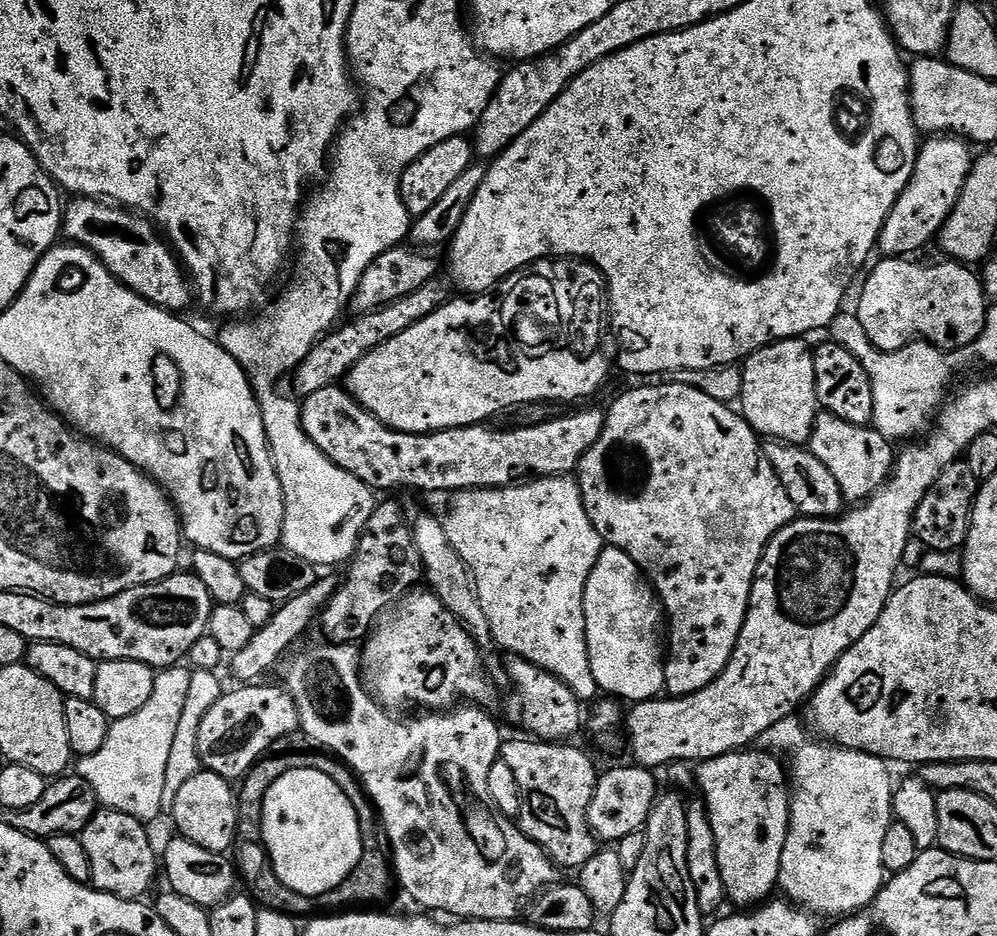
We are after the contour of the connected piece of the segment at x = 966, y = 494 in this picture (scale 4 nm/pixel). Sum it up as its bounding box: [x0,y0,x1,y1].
[912,462,981,552]

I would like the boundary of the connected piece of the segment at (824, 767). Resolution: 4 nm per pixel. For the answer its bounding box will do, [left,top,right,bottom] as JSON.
[758,714,894,918]

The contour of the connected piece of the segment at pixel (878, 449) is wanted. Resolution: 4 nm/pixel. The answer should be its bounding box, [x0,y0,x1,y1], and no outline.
[806,411,894,502]

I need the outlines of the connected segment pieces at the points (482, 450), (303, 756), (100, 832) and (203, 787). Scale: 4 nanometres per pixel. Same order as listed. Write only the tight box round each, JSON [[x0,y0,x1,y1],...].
[[300,386,605,494],[290,752,394,910],[79,808,158,900],[170,770,236,853]]

